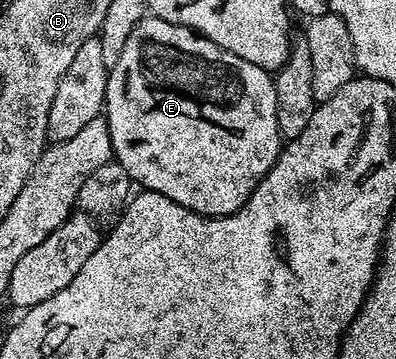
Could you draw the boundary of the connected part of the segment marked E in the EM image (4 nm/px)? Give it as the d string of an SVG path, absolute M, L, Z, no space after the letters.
M155 17L144 18L134 29L134 33L126 37L126 46L123 47L122 54L108 72L102 115L108 121L115 162L120 163L122 169L126 169L133 184L154 193L162 193L162 197L170 197L170 201L178 201L178 205L197 211L200 215L219 217L237 211L252 196L252 190L256 188L262 176L278 161L282 150L282 140L278 129L276 84L273 76L267 71L258 69L258 65L250 65L250 61L242 61L242 57L234 57L234 53L214 45L203 35L197 35L196 32L191 31L189 27L174 25L170 21L162 21Z

